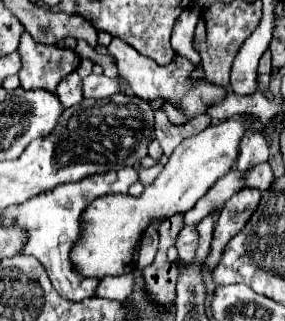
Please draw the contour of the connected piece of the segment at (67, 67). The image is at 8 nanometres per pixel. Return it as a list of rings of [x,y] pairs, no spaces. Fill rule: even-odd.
[[[23,34],[19,44],[23,68],[19,72],[23,90],[47,90],[55,92],[57,84],[79,66],[79,56],[73,50],[43,46],[33,42],[31,36]]]

